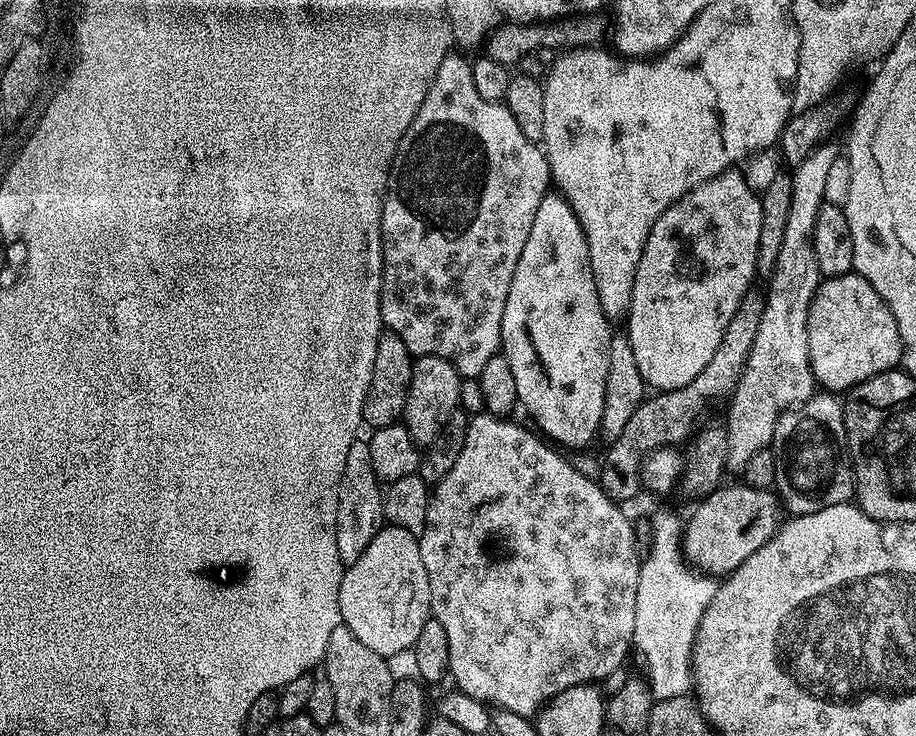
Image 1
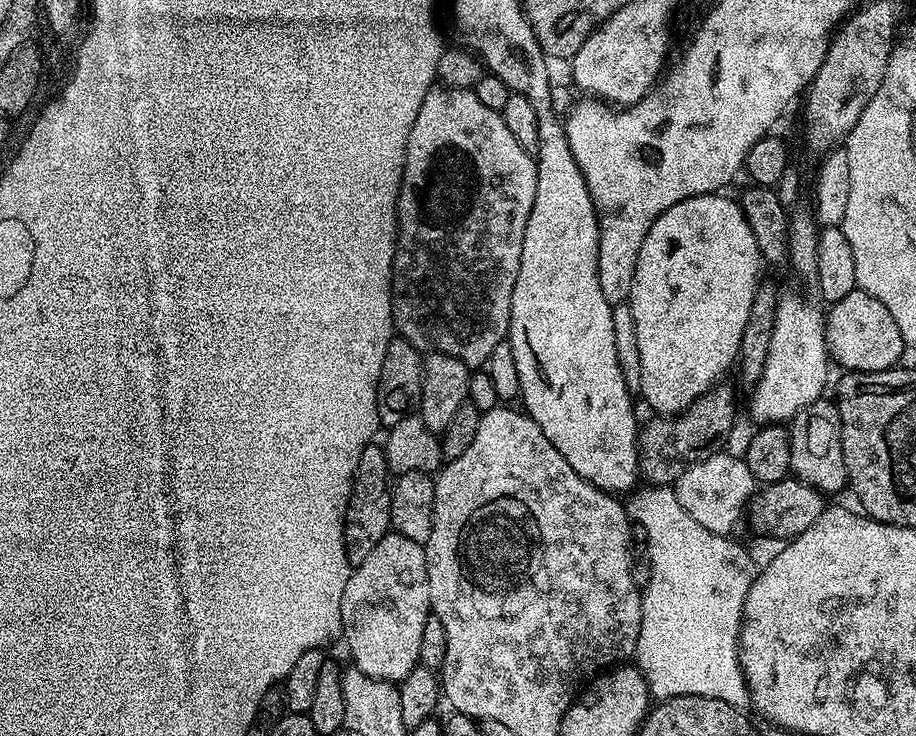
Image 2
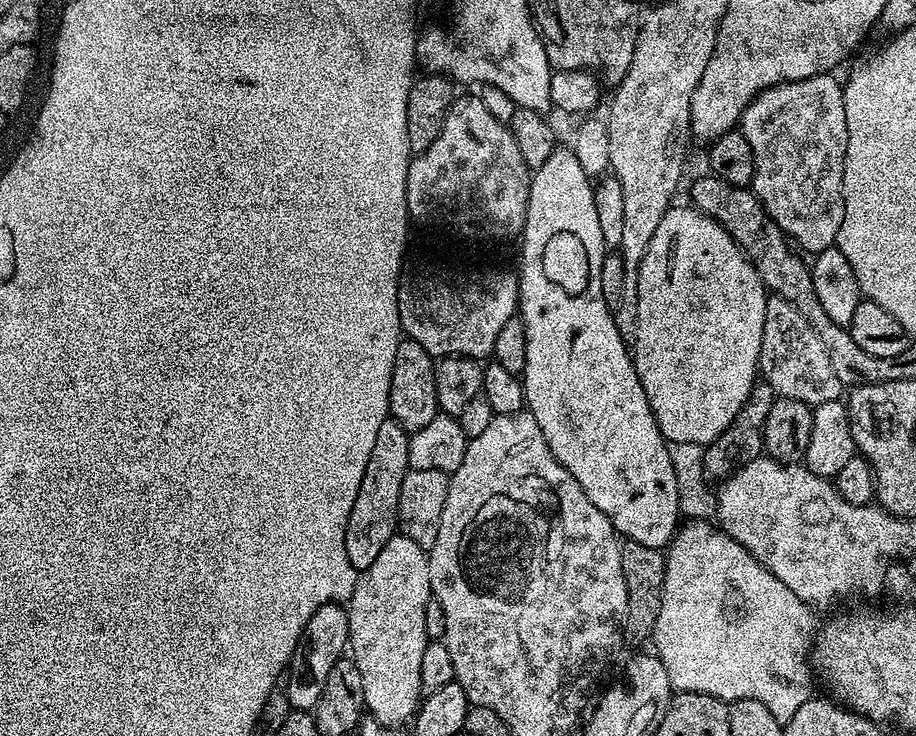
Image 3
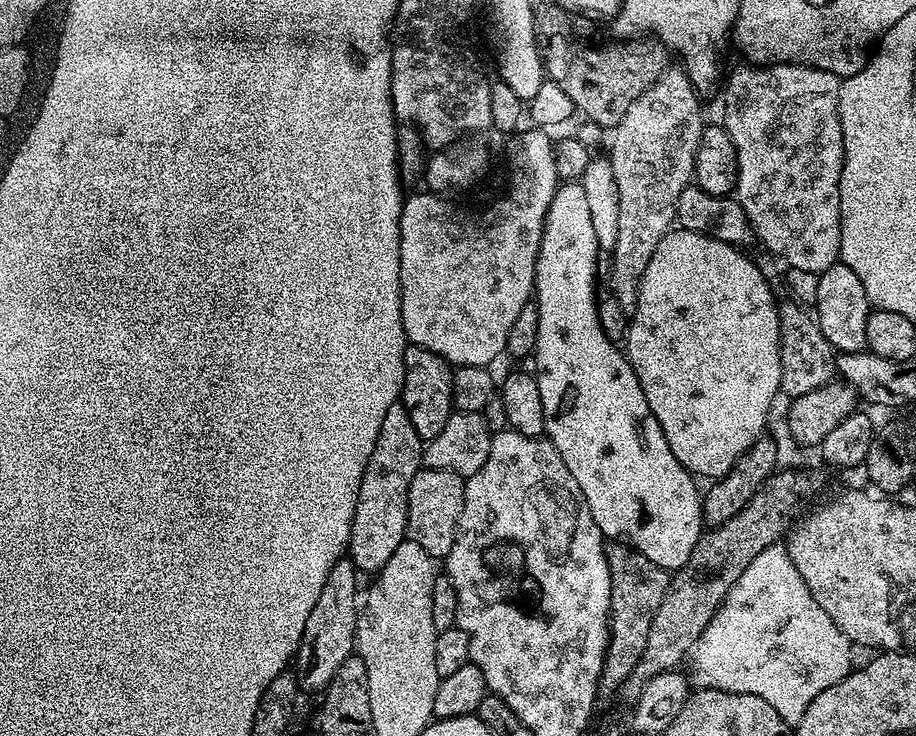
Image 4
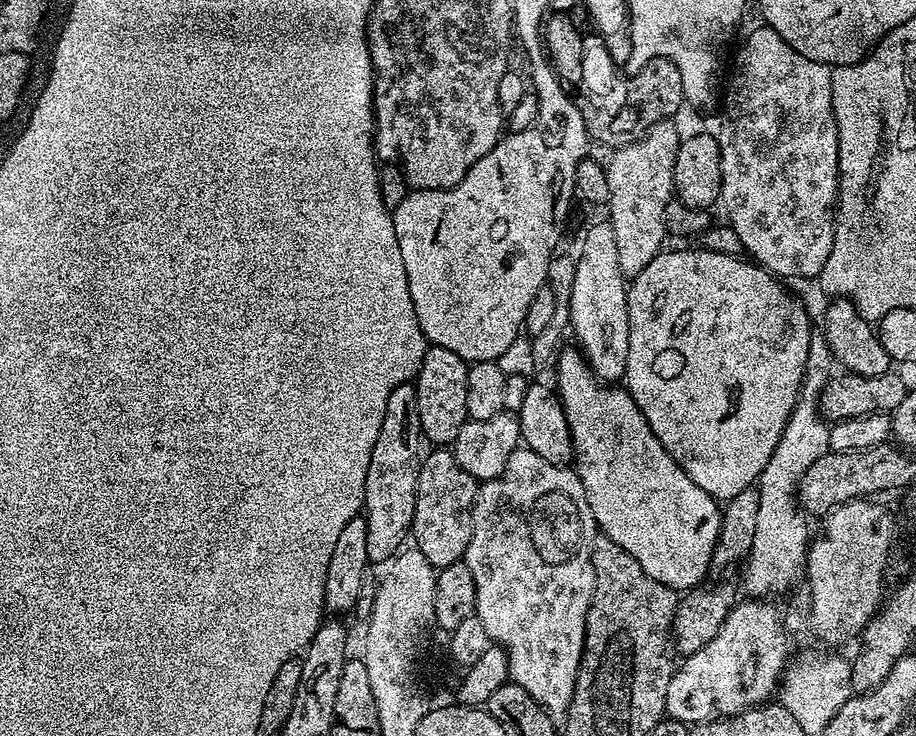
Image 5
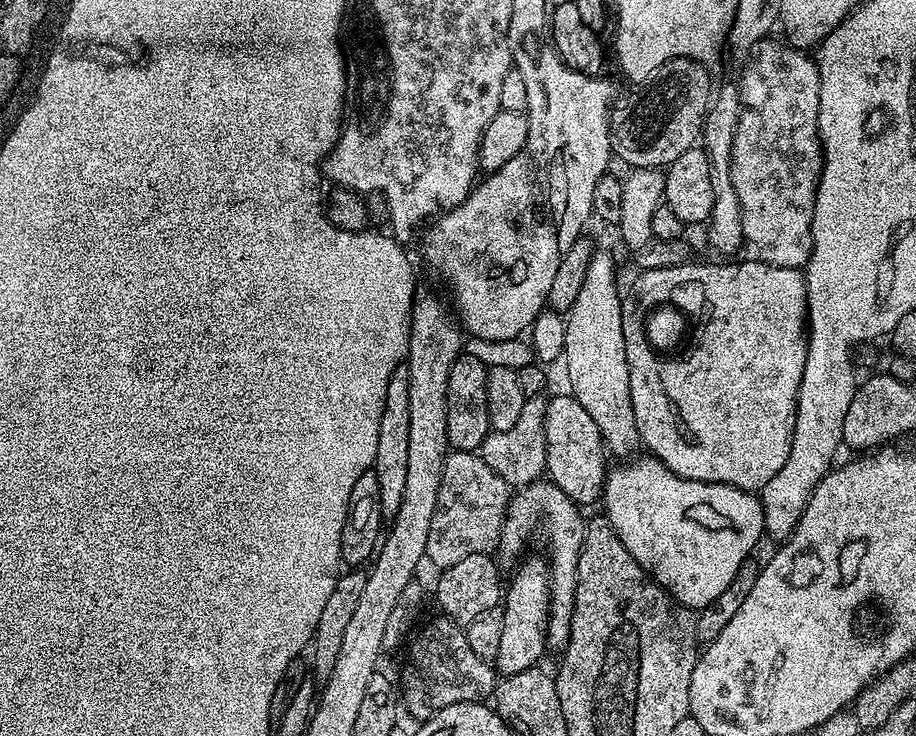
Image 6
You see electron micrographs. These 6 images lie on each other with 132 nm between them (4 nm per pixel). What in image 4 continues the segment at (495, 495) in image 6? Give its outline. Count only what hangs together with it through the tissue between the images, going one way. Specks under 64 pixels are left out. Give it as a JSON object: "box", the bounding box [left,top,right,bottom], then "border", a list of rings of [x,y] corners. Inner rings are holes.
{"box":[407,467,465,562],"border":[[[421,467],[419,472],[414,474],[408,491],[408,530],[407,539],[418,542],[426,554],[430,554],[433,561],[440,562],[450,554],[450,546],[454,546],[454,534],[458,526],[458,518],[462,514],[462,502],[464,501],[465,477],[454,474],[450,470],[441,468]]]}

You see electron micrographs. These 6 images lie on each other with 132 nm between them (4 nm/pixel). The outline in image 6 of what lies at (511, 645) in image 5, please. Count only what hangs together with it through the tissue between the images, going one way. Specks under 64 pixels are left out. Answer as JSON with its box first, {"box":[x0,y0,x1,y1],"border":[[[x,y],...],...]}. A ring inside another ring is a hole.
{"box":[498,478,586,650],"border":[[[539,478],[521,487],[508,501],[508,513],[504,516],[504,525],[502,526],[502,534],[498,545],[499,551],[504,551],[508,556],[519,557],[520,551],[524,548],[524,543],[539,530],[544,535],[544,540],[548,543],[547,563],[550,565],[550,591],[552,600],[548,604],[548,648],[554,650],[563,649],[570,638],[570,630],[572,629],[572,611],[576,605],[576,575],[578,574],[578,558],[580,550],[584,546],[584,529],[586,527],[585,517],[580,517],[581,509],[570,498],[566,498],[566,494],[562,494],[562,490],[558,490],[558,486],[554,486],[552,481],[547,478]]]}

